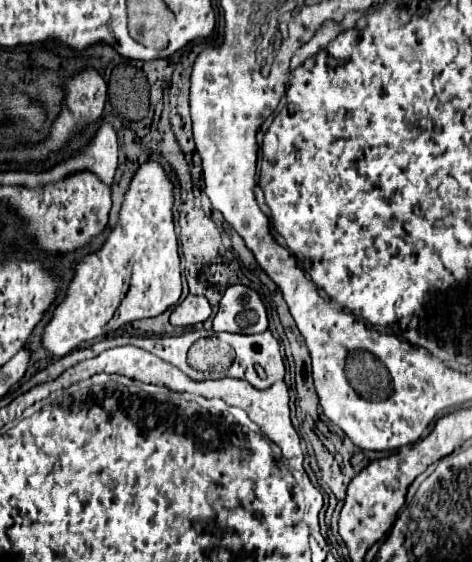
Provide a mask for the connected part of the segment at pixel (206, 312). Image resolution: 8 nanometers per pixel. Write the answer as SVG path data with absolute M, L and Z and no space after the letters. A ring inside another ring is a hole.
M187 295L171 313L171 325L189 327L205 321L211 315L211 305L201 295Z

